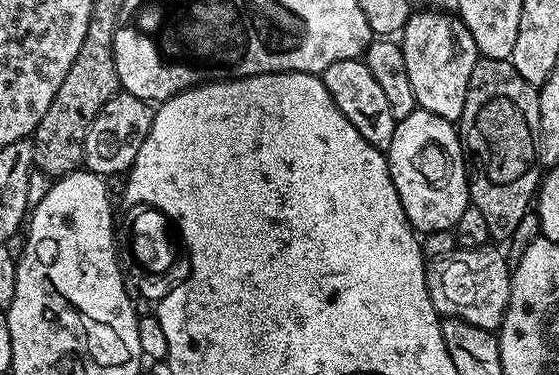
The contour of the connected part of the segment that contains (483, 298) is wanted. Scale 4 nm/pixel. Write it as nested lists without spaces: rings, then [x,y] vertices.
[[[488,245],[456,249],[445,257],[430,260],[427,292],[440,316],[469,321],[469,325],[498,332],[509,305],[512,268],[505,255],[503,260],[502,253],[493,248]]]

